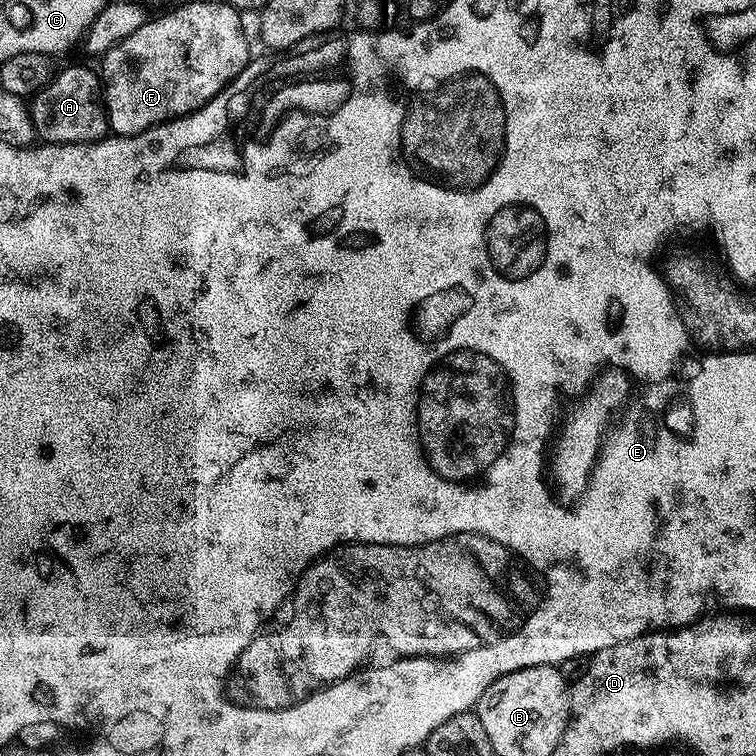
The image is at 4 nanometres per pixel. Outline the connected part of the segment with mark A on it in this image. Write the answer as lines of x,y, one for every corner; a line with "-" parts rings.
80,64
73,68
60,68
49,85
31,97
32,121
36,126
37,137
43,143
95,144
109,135
102,80
93,69
92,72

